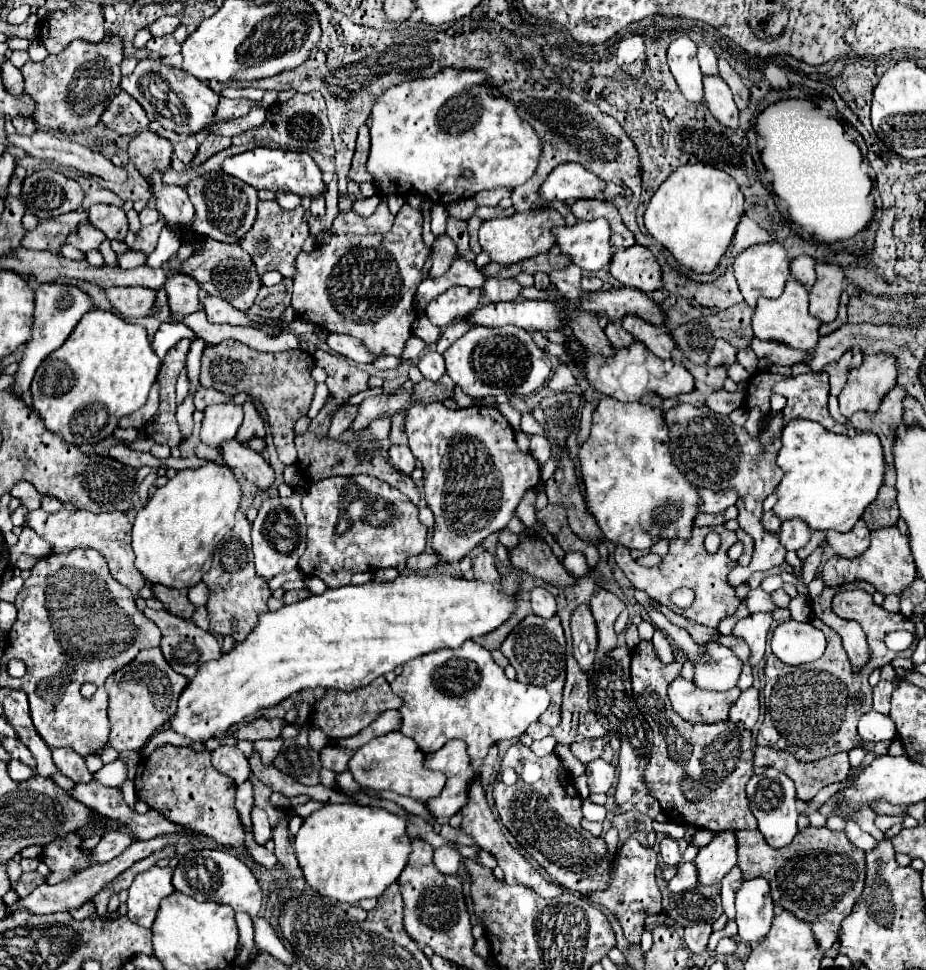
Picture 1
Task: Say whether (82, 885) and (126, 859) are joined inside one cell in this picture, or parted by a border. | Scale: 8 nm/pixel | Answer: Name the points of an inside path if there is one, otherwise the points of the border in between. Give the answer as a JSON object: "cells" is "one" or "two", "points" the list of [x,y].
{"cells":"one","points":[[104,874]]}

